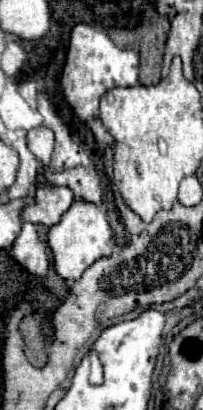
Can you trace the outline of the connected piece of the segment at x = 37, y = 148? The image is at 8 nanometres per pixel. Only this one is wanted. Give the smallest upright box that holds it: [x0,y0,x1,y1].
[28,126,54,166]

